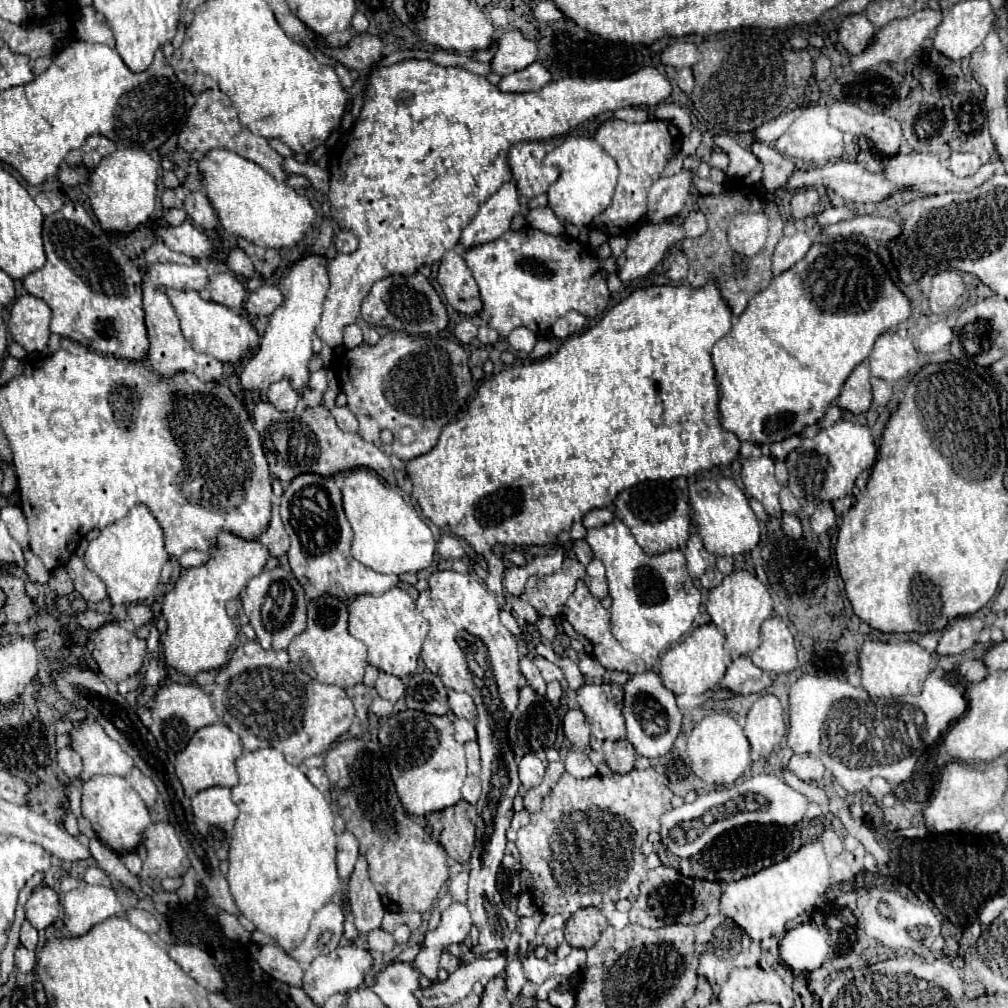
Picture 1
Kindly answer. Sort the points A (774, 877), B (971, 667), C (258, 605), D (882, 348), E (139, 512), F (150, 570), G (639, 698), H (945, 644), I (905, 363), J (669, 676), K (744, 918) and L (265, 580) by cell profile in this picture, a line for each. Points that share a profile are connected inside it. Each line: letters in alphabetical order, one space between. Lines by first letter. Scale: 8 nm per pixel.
A K
B
C L
D I
E F
G
H
J

